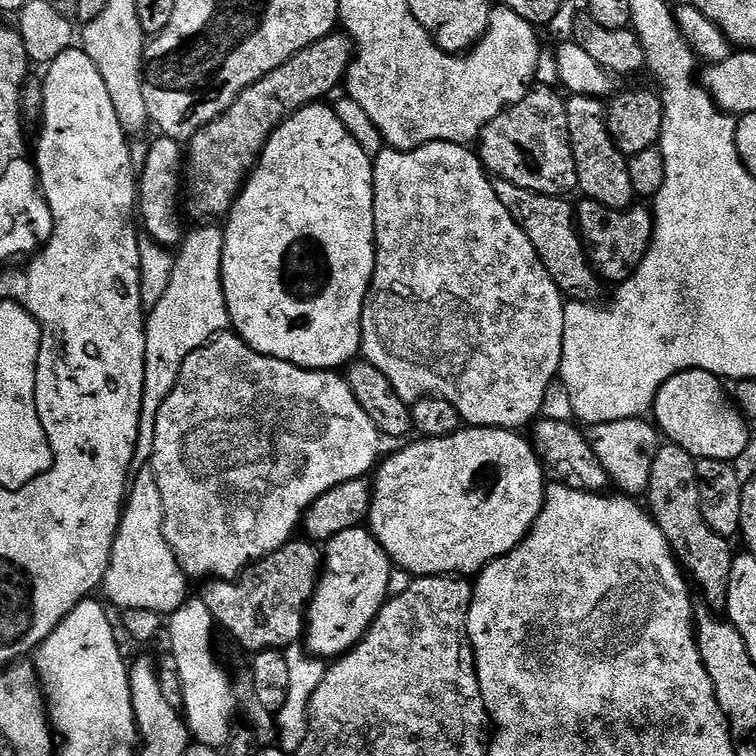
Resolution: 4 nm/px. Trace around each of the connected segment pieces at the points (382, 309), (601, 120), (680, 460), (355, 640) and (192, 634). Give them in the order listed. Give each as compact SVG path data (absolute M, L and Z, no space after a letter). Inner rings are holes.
M437 140L432 144L423 144L420 148L412 148L409 152L386 146L374 157L372 173L376 269L368 287L366 302L362 306L360 346L363 359L378 366L378 370L382 370L386 378L390 378L390 386L394 386L398 398L402 398L410 406L424 396L441 396L454 406L454 410L458 410L461 421L468 426L520 430L523 429L523 424L531 425L542 413L542 398L546 398L546 390L560 375L566 297L554 278L550 278L546 266L542 266L542 258L538 258L538 250L530 246L530 238L526 238L522 226L518 226L510 210L502 206L495 183L480 163L479 155L471 147Z
M569 95L566 100L566 126L570 130L579 191L584 191L587 199L607 208L633 207L636 191L634 186L630 186L628 157L622 155L612 141L605 101L598 97Z
M661 443L654 458L654 466L650 466L650 486L646 493L646 501L648 500L646 508L652 521L662 530L669 548L672 549L672 555L676 557L681 569L690 577L695 591L697 593L700 591L704 595L703 603L713 612L720 614L728 606L730 566L734 549L728 545L731 543L725 537L714 534L714 530L706 526L706 518L702 518L700 479L696 473L696 462L695 456L676 444Z
M367 527L342 530L342 534L327 541L322 552L320 580L316 583L312 600L306 609L306 648L313 657L339 658L344 653L351 652L360 643L389 599L388 587L390 586L390 574L393 570L392 559Z
M198 598L185 599L178 611L166 620L166 636L172 639L170 654L178 662L178 674L182 678L184 707L182 715L188 725L191 739L220 750L228 744L234 733L232 719L236 716L236 692L228 672L216 661L212 649L212 628L214 621L206 602Z

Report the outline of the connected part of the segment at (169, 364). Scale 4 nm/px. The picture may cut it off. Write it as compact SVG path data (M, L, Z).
M204 222L185 235L175 253L173 273L170 274L166 294L159 299L152 312L147 313L144 333L146 334L146 366L144 367L144 393L142 414L138 426L138 442L132 459L132 472L138 473L149 467L154 450L154 426L162 402L174 390L182 366L190 354L205 344L212 343L217 336L230 328L228 307L222 290L222 250L224 230L212 222Z

